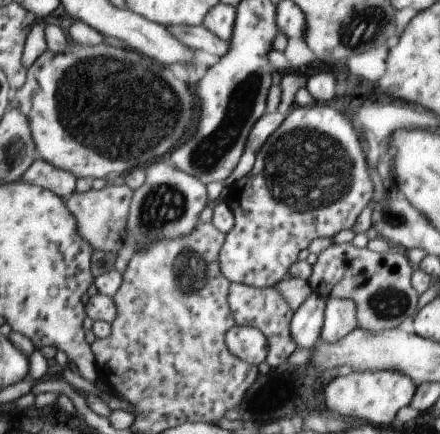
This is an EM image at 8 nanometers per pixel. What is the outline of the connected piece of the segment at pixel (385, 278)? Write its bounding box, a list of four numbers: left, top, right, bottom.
[307,242,418,333]

